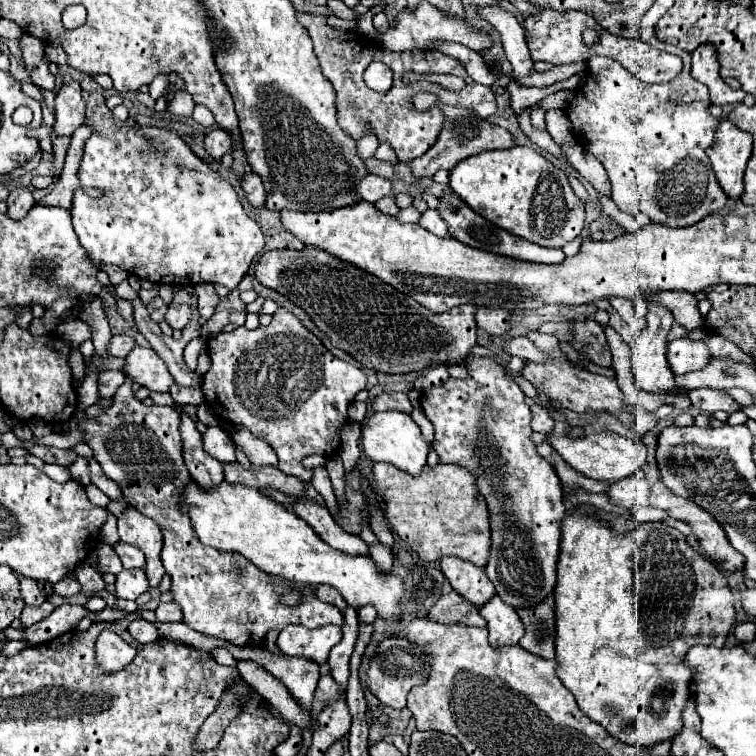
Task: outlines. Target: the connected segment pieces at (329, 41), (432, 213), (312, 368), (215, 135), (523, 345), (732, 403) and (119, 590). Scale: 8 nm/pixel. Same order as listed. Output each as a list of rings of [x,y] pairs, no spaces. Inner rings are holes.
[[[298,12],[298,20],[300,24],[310,32],[310,38],[314,42],[314,52],[320,60],[320,68],[324,72],[324,76],[334,84],[336,90],[336,106],[338,106],[338,124],[352,136],[352,138],[360,138],[362,132],[366,132],[368,128],[376,132],[380,142],[390,142],[390,146],[394,148],[398,160],[408,162],[414,160],[422,154],[426,154],[432,144],[438,140],[442,126],[444,126],[444,114],[440,108],[432,108],[428,112],[414,112],[410,108],[410,98],[416,92],[432,92],[440,98],[442,104],[446,106],[462,106],[466,110],[470,110],[472,114],[480,116],[480,118],[488,118],[496,112],[496,98],[490,86],[478,84],[474,82],[468,72],[464,70],[464,66],[452,58],[446,56],[444,52],[436,52],[436,50],[412,50],[412,52],[390,52],[386,48],[380,48],[376,42],[368,40],[366,36],[358,34],[358,32],[342,32],[342,30],[334,30],[326,24],[326,18],[320,14],[302,14]],[[372,60],[380,60],[384,62],[392,72],[394,72],[394,86],[390,92],[386,94],[378,94],[374,90],[370,90],[362,78],[366,66]],[[404,72],[440,72],[440,74],[454,74],[454,76],[462,76],[466,80],[466,86],[458,92],[446,90],[438,84],[430,84],[430,82],[414,82],[414,84],[404,84],[402,82],[402,74]]]
[[[426,210],[422,216],[420,216],[420,220],[418,220],[422,226],[426,226],[426,230],[430,230],[432,234],[436,234],[436,236],[444,236],[444,238],[454,238],[452,234],[450,234],[450,230],[448,230],[448,224],[444,222],[444,218],[438,214],[438,210]]]
[[[278,308],[268,326],[260,324],[254,330],[240,326],[232,332],[220,332],[212,336],[208,344],[212,366],[202,376],[202,392],[208,408],[212,408],[212,412],[220,418],[242,424],[258,438],[266,440],[278,454],[278,466],[284,474],[292,474],[304,482],[310,482],[314,470],[304,468],[300,462],[310,454],[332,456],[340,450],[340,432],[342,426],[350,420],[348,406],[352,404],[354,396],[366,386],[364,370],[330,354],[320,338],[316,338],[286,308]]]
[[[212,128],[206,134],[206,150],[214,160],[220,160],[228,150],[232,150],[232,138],[226,130],[222,128]]]
[[[518,336],[518,338],[510,338],[506,344],[504,344],[504,350],[510,354],[510,356],[520,356],[520,358],[526,358],[530,362],[550,362],[550,354],[546,354],[544,350],[538,350],[534,346],[534,342],[530,342],[530,338],[526,336]]]
[[[696,388],[690,390],[690,400],[692,406],[698,408],[700,412],[716,412],[716,410],[724,410],[724,412],[736,412],[740,408],[740,404],[728,396],[728,392],[724,390],[712,390],[712,388]]]
[[[122,570],[116,576],[116,596],[126,600],[136,600],[142,592],[148,590],[148,580],[144,570]]]

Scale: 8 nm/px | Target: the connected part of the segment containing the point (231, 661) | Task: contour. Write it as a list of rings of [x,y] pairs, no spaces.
[[[218,648],[212,652],[212,658],[218,662],[218,664],[226,664],[226,666],[236,666],[236,658],[226,650],[226,648]]]

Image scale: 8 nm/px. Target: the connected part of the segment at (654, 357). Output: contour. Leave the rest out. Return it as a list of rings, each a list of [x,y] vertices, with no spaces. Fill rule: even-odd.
[[[656,302],[646,304],[648,304],[648,316],[646,316],[648,326],[632,346],[632,372],[642,390],[668,392],[674,386],[674,374],[670,370],[670,364],[666,362],[666,346],[668,346],[668,334],[674,324],[674,316],[670,314],[670,310],[666,310],[666,306],[658,306]]]

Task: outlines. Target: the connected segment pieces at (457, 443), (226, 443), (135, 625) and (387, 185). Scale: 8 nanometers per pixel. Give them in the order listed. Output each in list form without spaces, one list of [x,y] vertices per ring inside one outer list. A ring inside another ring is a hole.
[[[472,358],[472,362],[466,364],[468,368],[468,376],[462,380],[456,378],[448,378],[446,384],[438,386],[438,388],[430,388],[426,392],[422,392],[422,410],[428,416],[428,420],[434,424],[434,444],[432,448],[436,450],[436,454],[440,456],[442,464],[458,464],[466,470],[470,470],[470,474],[474,474],[476,482],[478,482],[478,492],[480,496],[486,500],[488,504],[488,516],[490,516],[490,538],[492,538],[492,546],[490,546],[490,558],[486,564],[486,574],[488,578],[494,582],[496,586],[496,594],[510,604],[512,608],[522,608],[522,606],[536,606],[538,602],[542,602],[548,594],[552,594],[554,584],[556,584],[556,562],[558,562],[558,544],[560,544],[560,520],[564,518],[564,504],[562,504],[562,488],[560,488],[560,480],[552,468],[552,464],[548,460],[544,460],[538,450],[536,444],[532,440],[532,428],[530,428],[530,408],[524,402],[524,392],[520,390],[520,386],[512,380],[506,378],[506,370],[502,366],[498,366],[494,360],[490,358]]]
[[[208,426],[204,432],[204,450],[220,462],[236,462],[236,446],[220,426]]]
[[[134,618],[128,626],[128,632],[140,642],[140,644],[148,644],[152,640],[158,638],[158,628],[154,622],[148,622],[144,618]]]
[[[368,174],[360,184],[358,184],[358,194],[362,196],[362,200],[366,202],[376,202],[382,196],[392,194],[392,180],[376,176],[376,174]]]

